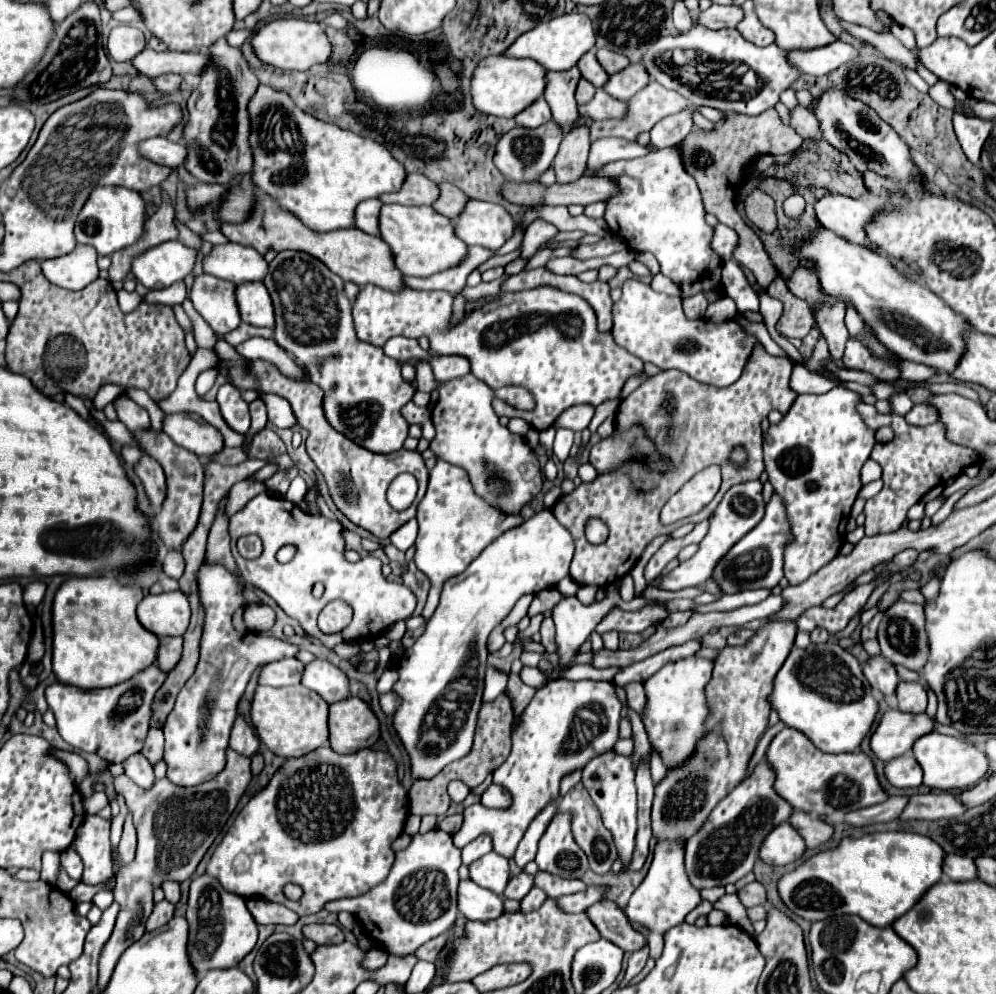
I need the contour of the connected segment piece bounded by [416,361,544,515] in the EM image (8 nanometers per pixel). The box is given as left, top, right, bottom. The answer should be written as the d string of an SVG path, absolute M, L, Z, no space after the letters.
M416 361L416 387L418 391L438 389L440 399L432 409L432 423L436 437L430 443L436 459L444 459L456 467L462 467L478 497L488 501L494 509L506 515L520 515L522 507L542 491L542 467L532 447L524 437L510 433L508 427L498 423L498 415L492 409L496 391L488 389L484 381L474 375L466 375L444 385L432 379L432 369L426 361Z

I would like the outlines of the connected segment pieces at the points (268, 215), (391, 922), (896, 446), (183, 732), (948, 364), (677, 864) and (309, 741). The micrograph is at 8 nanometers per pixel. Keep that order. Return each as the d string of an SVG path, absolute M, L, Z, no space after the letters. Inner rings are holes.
M258 197L258 203L246 223L222 223L222 233L240 245L254 247L258 253L266 253L270 249L284 251L292 249L295 251L312 253L320 261L332 269L332 273L340 275L344 281L352 281L356 285L380 285L382 289L388 289L392 293L398 293L406 287L404 275L400 275L400 269L396 269L392 251L388 245L374 235L360 233L360 229L338 229L319 233L306 227L296 215L290 211L284 211L278 207L278 203L272 197ZM288 241L288 243L286 243Z
M434 829L426 835L416 833L412 843L396 853L396 861L386 881L364 895L328 901L324 909L332 913L352 913L360 921L364 933L378 941L388 953L414 953L420 945L450 929L458 919L456 893L460 865L460 849L452 843L450 833L444 833L442 829Z
M860 405L860 415L866 421L868 427L880 429L890 427L894 431L894 439L888 443L876 443L872 451L872 459L880 463L882 467L882 491L868 499L864 505L866 515L866 535L876 533L892 533L902 527L908 509L922 499L922 495L936 487L942 481L948 481L952 477L958 477L966 467L980 461L980 455L976 449L966 449L966 445L952 445L944 433L944 425L932 423L928 427L916 427L906 423L902 415L882 415L876 411L874 405Z
M202 563L198 571L198 587L200 601L206 611L200 661L194 675L182 687L176 705L162 727L166 737L164 761L168 765L168 779L184 787L200 785L224 769L224 751L228 747L232 723L238 715L238 701L242 699L254 669L270 661L296 657L300 651L288 641L278 641L274 637L256 637L246 629L242 621L244 587L238 585L234 575L228 573L222 565Z
M824 227L804 241L798 251L802 257L816 261L824 293L834 295L844 303L852 301L862 321L866 321L878 339L898 357L948 373L956 369L964 355L964 333L972 331L972 325L958 313L952 313L952 309L948 309L948 305L944 305L928 287L918 281L908 281L884 255L844 241Z
M660 841L654 849L654 859L648 869L648 875L638 885L638 889L632 893L628 907L624 913L630 921L640 923L648 929L648 949L650 957L658 959L662 953L664 933L684 921L684 917L702 901L698 889L692 889L692 883L688 881L686 869L684 869L684 845L680 841Z
M258 685L250 717L260 741L278 757L302 757L318 747L328 747L328 703L304 685Z

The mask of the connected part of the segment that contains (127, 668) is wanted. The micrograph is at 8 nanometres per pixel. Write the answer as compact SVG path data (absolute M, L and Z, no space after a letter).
M88 575L66 579L54 597L54 655L52 669L58 681L80 689L112 687L132 679L136 673L156 663L160 639L144 629L136 617L136 607L144 593L122 585L112 575Z

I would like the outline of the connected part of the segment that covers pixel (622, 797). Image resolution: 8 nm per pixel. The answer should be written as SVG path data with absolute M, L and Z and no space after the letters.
M614 749L606 751L604 755L592 759L582 771L582 783L590 793L592 801L596 803L606 829L612 831L618 855L626 865L630 861L634 849L634 835L636 835L636 783L634 783L634 767L632 757L622 757Z

